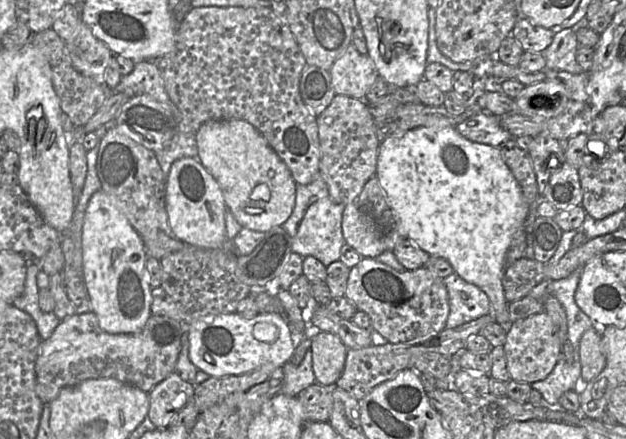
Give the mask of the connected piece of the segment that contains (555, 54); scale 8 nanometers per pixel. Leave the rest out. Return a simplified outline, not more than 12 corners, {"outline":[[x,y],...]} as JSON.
{"outline":[[583,17],[554,35],[540,52],[546,68],[572,74],[585,72],[576,61],[576,33],[588,26]]}

